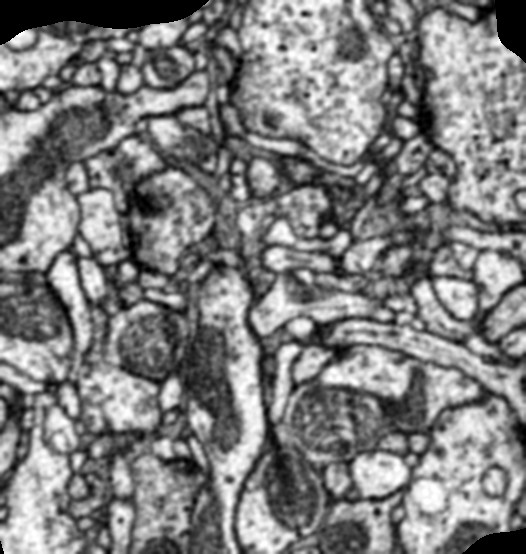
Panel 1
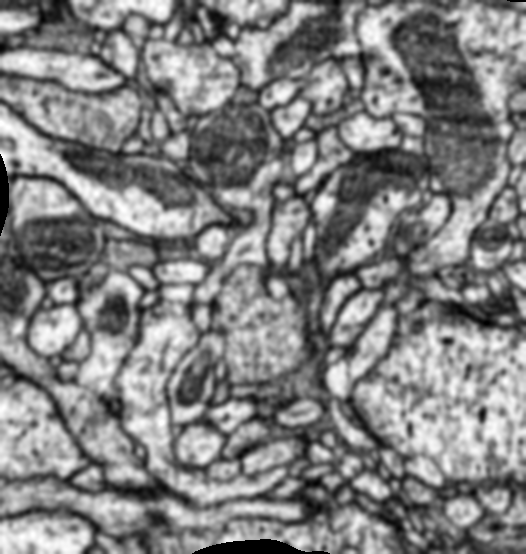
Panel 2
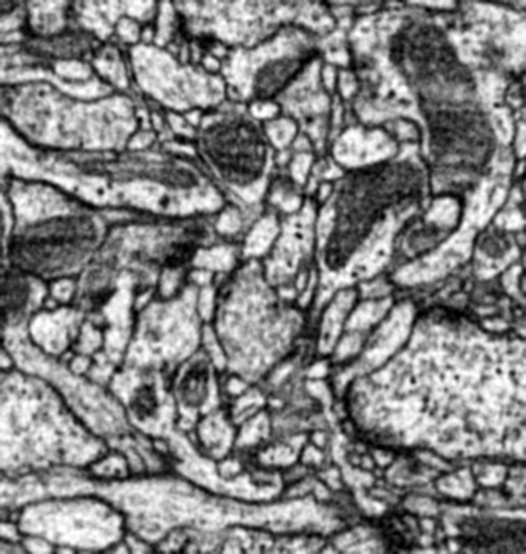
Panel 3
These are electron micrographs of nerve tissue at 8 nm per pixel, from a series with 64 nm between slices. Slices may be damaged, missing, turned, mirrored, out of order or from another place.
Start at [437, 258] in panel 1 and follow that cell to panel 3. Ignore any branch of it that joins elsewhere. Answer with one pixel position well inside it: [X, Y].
[258, 431]

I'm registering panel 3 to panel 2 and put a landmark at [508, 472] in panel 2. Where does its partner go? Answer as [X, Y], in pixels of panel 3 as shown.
[508, 450]

